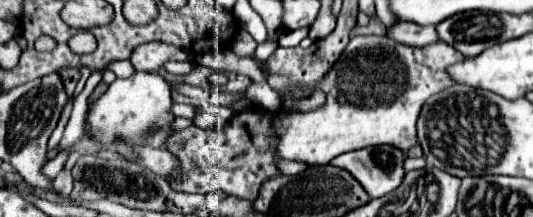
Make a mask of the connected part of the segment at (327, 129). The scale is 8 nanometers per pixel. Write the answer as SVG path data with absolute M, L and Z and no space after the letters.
M355 35L351 37L349 45L341 53L341 59L329 69L327 79L317 85L325 93L325 103L319 109L313 111L295 111L287 109L283 103L277 107L277 111L269 111L265 107L255 107L253 103L245 107L241 113L235 113L225 125L205 131L195 125L173 133L173 139L165 143L165 149L177 157L179 167L183 175L179 179L165 177L169 185L175 191L181 193L211 193L211 191L225 191L229 195L241 197L241 199L255 199L257 191L261 189L261 183L265 179L271 179L273 175L281 175L277 169L277 159L287 161L303 161L307 165L327 165L333 157L357 151L363 147L375 147L375 145L391 145L401 151L411 149L417 145L417 133L415 123L417 115L421 111L421 105L429 95L435 95L437 91L443 91L453 85L453 79L445 73L447 65L463 61L465 55L461 55L457 49L449 47L443 41L431 43L429 47L405 47L401 43L395 43L387 35Z

